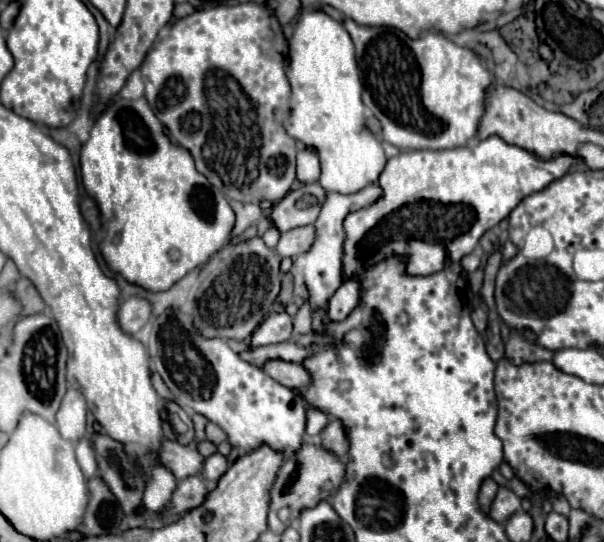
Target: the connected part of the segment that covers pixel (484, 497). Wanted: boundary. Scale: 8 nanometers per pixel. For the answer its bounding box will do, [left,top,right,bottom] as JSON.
[478,478,498,514]

